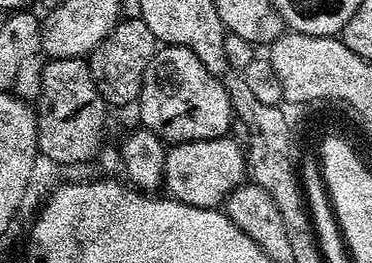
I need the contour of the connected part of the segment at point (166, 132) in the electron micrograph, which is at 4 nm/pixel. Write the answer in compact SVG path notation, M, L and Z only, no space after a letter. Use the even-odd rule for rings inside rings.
M159 47L148 70L136 101L141 127L156 134L167 145L183 144L193 140L211 140L227 135L231 130L232 109L230 95L187 48Z

